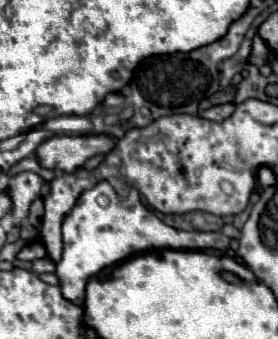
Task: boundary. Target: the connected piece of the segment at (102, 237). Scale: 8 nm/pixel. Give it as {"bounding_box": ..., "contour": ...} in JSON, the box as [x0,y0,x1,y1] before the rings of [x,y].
{"bounding_box":[56,181,230,305],"contour":[[[100,181],[96,187],[84,191],[74,209],[66,215],[62,223],[64,255],[56,263],[56,277],[60,279],[60,289],[66,299],[76,305],[84,303],[84,289],[92,275],[108,265],[124,261],[128,257],[140,255],[152,249],[216,249],[226,251],[230,239],[218,233],[202,231],[178,231],[164,221],[160,221],[152,211],[148,211],[138,197],[136,187],[130,187],[126,197],[120,197],[110,181]]]}

